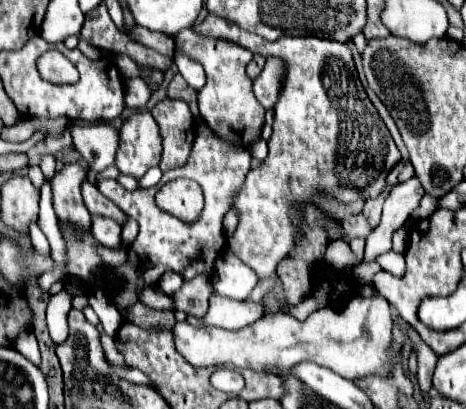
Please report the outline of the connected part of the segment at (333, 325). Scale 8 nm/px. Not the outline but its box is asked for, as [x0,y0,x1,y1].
[174,292,396,380]

